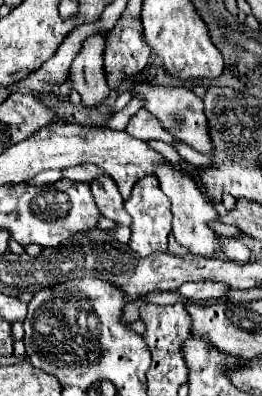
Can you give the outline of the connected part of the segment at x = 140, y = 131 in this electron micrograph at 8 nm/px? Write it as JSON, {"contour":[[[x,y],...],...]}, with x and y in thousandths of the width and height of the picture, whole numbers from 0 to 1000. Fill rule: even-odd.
{"contour":[[[531,275],[523,290],[500,295],[485,326],[477,326],[500,346],[538,351],[546,356],[618,354],[630,361],[653,364],[664,346],[630,326],[615,326],[607,306],[592,295],[576,295],[576,285],[561,285],[553,275]]]}

